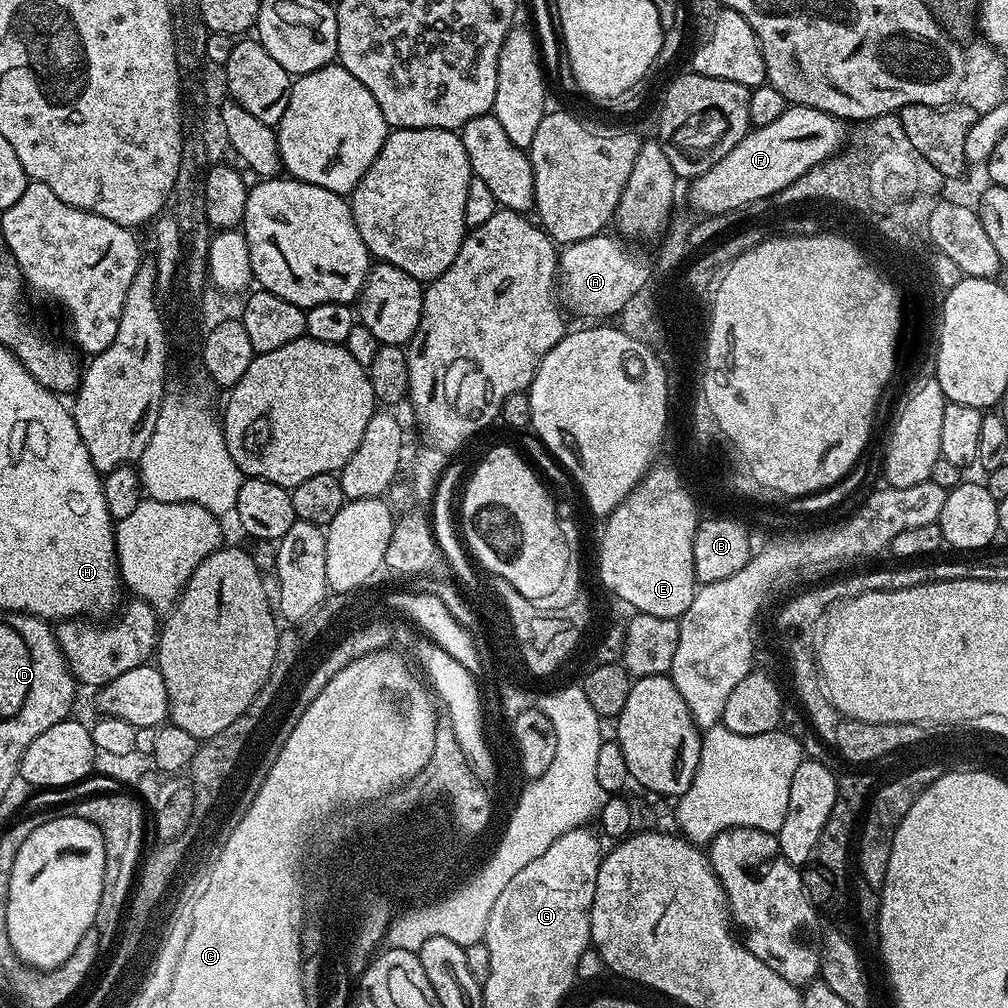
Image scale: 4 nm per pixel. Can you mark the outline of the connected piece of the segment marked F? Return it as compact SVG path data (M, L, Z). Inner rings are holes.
M792 104L785 107L782 114L778 114L778 122L770 122L770 126L762 126L761 128L752 128L742 138L742 142L738 142L738 146L734 146L734 150L730 150L730 154L726 154L726 158L722 158L722 162L718 162L714 166L710 166L710 170L706 170L706 174L695 177L691 181L692 189L689 190L688 196L692 199L694 207L704 216L717 216L723 212L736 212L740 208L747 209L756 200L768 200L774 198L786 186L790 186L790 182L798 182L798 178L802 178L802 174L806 174L814 166L818 166L823 160L829 160L831 156L835 156L841 151L846 144L846 132L844 136L845 121L839 116L831 116L822 110L814 110L810 106L802 106L801 104Z

